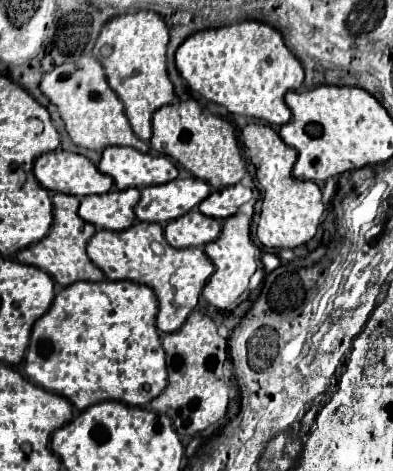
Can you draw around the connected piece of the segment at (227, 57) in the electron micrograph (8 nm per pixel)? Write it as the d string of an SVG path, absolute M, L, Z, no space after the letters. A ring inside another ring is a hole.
M255 20L191 34L177 48L175 62L183 80L197 94L225 106L229 114L241 114L279 126L291 120L291 110L283 100L285 94L299 90L303 84L303 66L287 50L281 34Z

